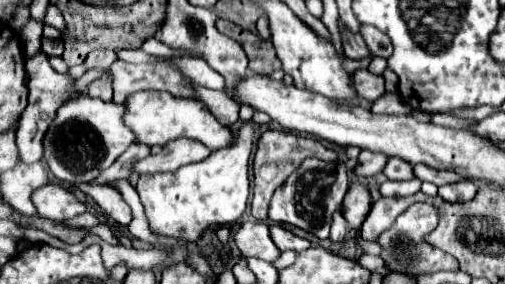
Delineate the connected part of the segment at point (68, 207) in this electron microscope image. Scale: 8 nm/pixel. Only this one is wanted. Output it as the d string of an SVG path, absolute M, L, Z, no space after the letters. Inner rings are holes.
M47 183L33 191L31 201L39 217L53 221L67 221L85 211L85 205L63 185Z

